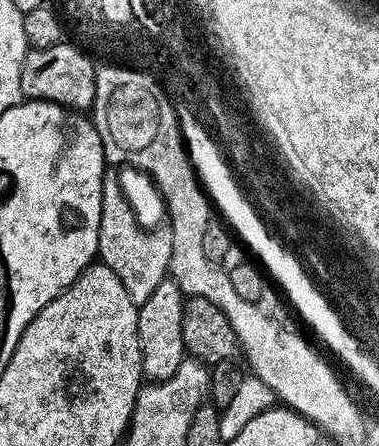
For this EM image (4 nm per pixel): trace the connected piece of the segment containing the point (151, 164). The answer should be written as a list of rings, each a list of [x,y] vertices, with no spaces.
[[[166,94],[164,97],[164,127],[152,129],[152,139],[148,145],[102,143],[102,148],[107,164],[127,163],[130,167],[139,167],[147,171],[154,178],[155,185],[162,190],[171,227],[172,257],[168,273],[182,290],[183,296],[192,299],[204,297],[204,301],[212,301],[212,305],[216,305],[216,309],[228,317],[228,323],[238,338],[241,354],[246,354],[246,363],[254,370],[251,371],[253,378],[264,381],[264,385],[268,385],[290,410],[300,415],[310,411],[312,416],[314,407],[318,407],[318,419],[322,419],[326,399],[334,399],[334,395],[330,395],[330,387],[334,387],[334,380],[339,377],[337,375],[330,379],[330,375],[326,375],[330,363],[325,358],[321,359],[296,332],[282,332],[281,325],[269,319],[259,304],[244,301],[244,297],[240,297],[232,286],[229,274],[204,257],[204,229],[208,229],[212,218],[212,203],[199,180],[195,164],[190,164],[190,155],[182,144],[182,131],[178,128],[178,115],[171,96]]]

